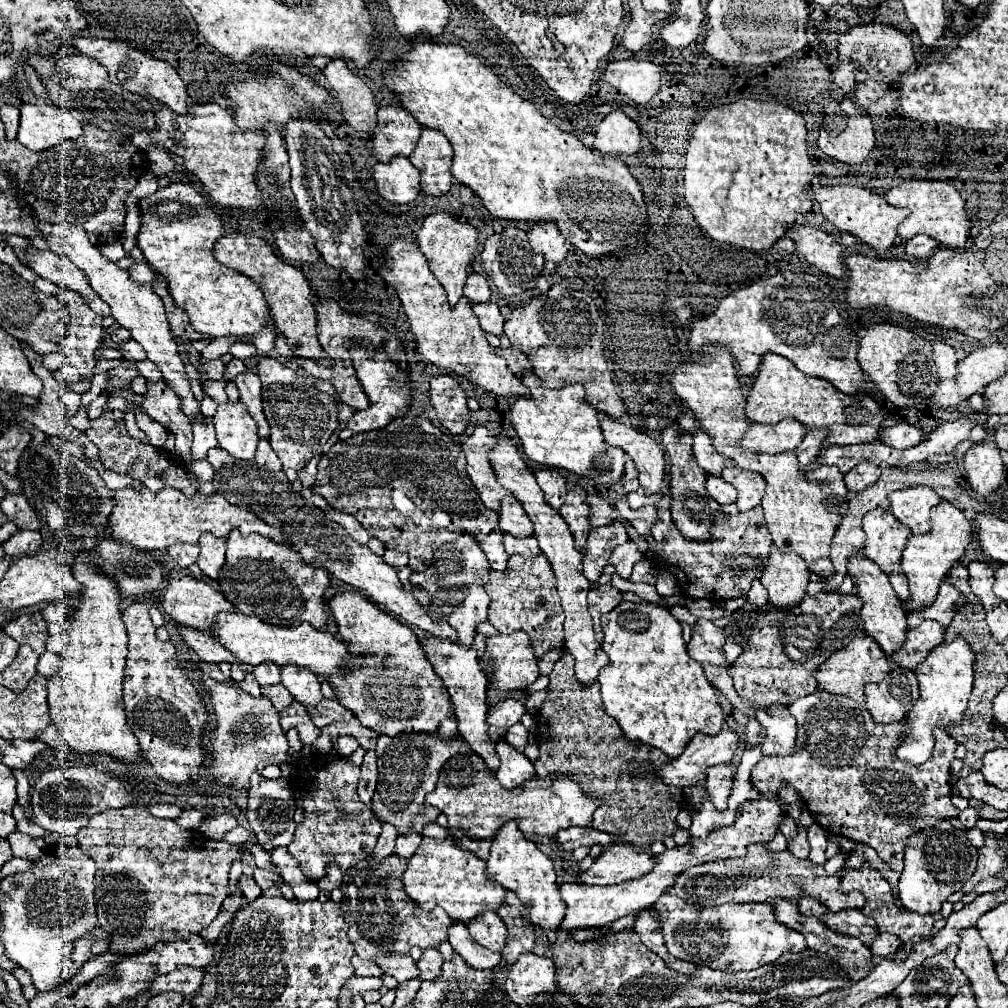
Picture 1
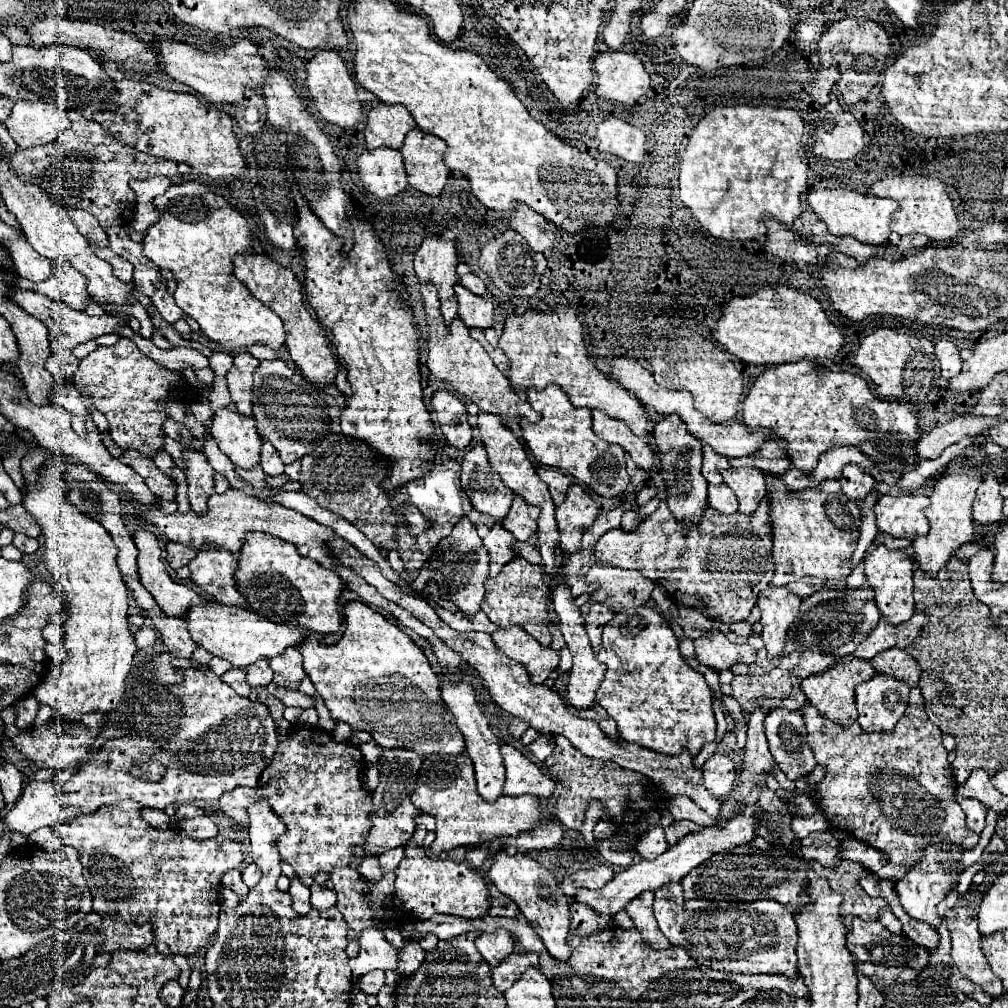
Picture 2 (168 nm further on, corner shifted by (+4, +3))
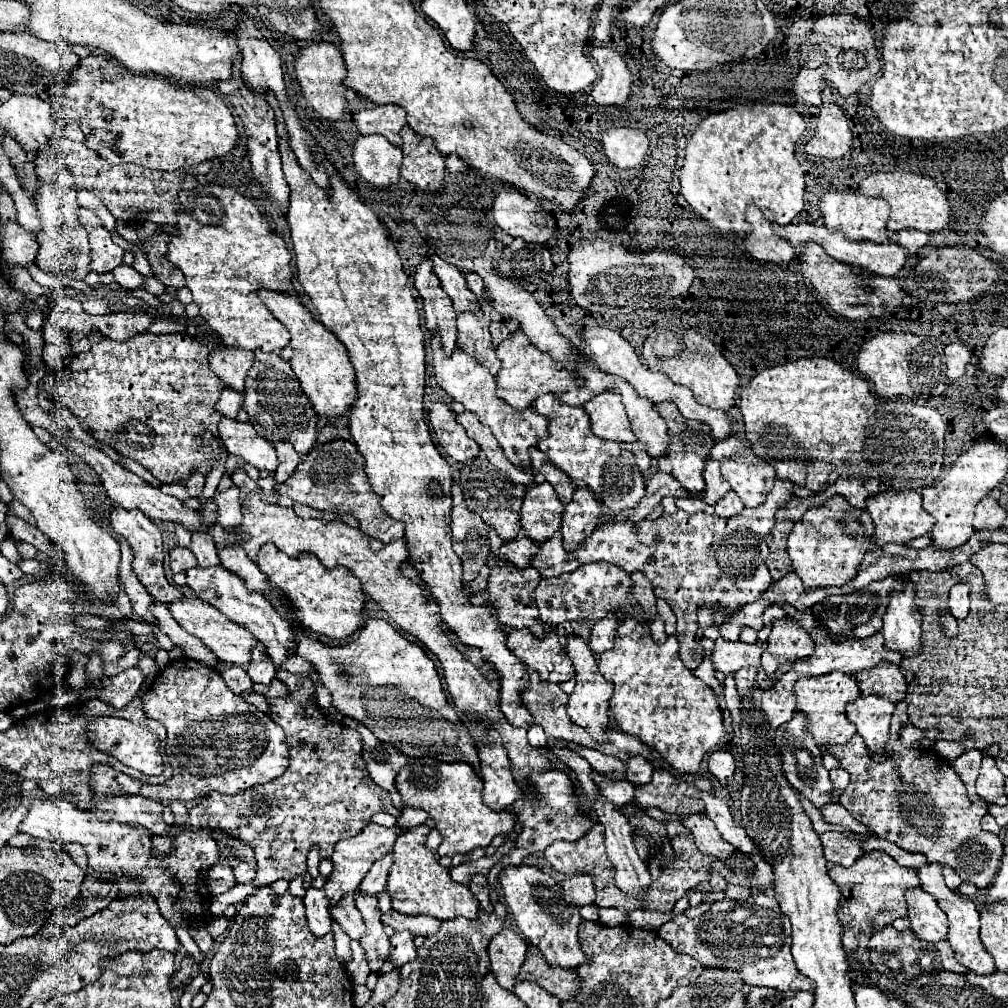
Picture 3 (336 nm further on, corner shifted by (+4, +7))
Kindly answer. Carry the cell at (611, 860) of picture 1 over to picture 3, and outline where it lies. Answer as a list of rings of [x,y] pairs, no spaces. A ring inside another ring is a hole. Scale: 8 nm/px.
[[[577,874],[577,876],[563,880],[561,888],[563,888],[565,894],[571,896],[573,904],[577,904],[577,906],[593,904],[593,900],[595,900],[595,886],[593,886],[593,880],[587,874]]]

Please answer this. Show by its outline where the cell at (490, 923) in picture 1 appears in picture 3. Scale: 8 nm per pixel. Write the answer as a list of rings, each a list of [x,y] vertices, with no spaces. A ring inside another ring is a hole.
[[[503,930],[489,944],[491,970],[495,970],[497,982],[509,992],[513,992],[515,978],[525,962],[525,952],[527,942],[513,930]]]

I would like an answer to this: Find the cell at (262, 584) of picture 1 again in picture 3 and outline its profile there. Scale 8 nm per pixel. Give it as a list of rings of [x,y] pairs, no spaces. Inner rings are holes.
[[[263,544],[259,550],[259,568],[269,576],[275,588],[283,590],[293,604],[295,618],[311,632],[323,634],[335,640],[343,640],[361,628],[363,602],[367,596],[363,592],[361,580],[347,572],[345,568],[327,570],[315,556],[303,554],[301,558],[289,558],[277,546]]]

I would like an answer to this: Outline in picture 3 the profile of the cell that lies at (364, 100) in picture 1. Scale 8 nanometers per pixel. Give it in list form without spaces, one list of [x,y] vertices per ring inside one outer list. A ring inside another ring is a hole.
[[[315,42],[311,46],[307,46],[305,50],[301,50],[297,62],[295,62],[295,74],[301,86],[301,92],[305,96],[305,100],[313,106],[313,110],[317,110],[323,118],[327,120],[339,120],[345,112],[345,96],[343,92],[347,90],[343,86],[343,78],[345,78],[345,64],[341,58],[341,52],[337,46],[329,44],[329,42]]]

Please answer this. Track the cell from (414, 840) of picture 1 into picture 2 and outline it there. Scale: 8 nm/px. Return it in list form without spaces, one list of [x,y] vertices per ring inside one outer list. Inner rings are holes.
[[[399,846],[395,850],[387,850],[387,854],[381,854],[379,856],[379,862],[381,862],[383,872],[395,870],[403,858],[405,858],[405,846]]]

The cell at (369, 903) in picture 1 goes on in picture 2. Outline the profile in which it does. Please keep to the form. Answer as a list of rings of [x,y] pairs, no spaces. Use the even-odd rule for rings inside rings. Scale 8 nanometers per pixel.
[[[339,868],[339,870],[331,872],[331,880],[333,880],[335,892],[337,892],[337,908],[345,916],[349,928],[355,932],[355,938],[347,946],[349,956],[355,956],[359,952],[359,934],[365,928],[403,930],[407,924],[411,924],[411,918],[403,916],[405,906],[395,898],[395,872],[385,874],[379,882],[367,882],[367,878],[363,878],[357,872],[357,868]]]

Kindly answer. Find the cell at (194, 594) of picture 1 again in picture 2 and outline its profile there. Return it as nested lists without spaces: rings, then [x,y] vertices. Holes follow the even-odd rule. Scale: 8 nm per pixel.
[[[135,530],[133,532],[133,538],[135,538],[135,546],[139,550],[137,562],[139,562],[139,578],[141,578],[141,584],[147,588],[147,592],[155,598],[155,602],[161,606],[161,610],[167,616],[185,616],[191,606],[197,606],[197,604],[207,602],[207,598],[201,596],[201,594],[197,594],[197,592],[193,592],[191,586],[181,584],[181,582],[175,582],[171,578],[171,574],[165,568],[165,562],[161,560],[161,548],[159,548],[157,536],[153,532],[149,532],[149,530]]]

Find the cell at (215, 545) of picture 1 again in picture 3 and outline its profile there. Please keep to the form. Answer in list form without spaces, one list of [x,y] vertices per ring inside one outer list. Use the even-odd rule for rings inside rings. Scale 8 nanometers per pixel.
[[[197,566],[197,568],[187,570],[187,586],[197,594],[197,598],[219,608],[219,612],[223,612],[229,620],[241,626],[247,626],[247,630],[251,630],[251,634],[255,634],[255,638],[267,646],[267,654],[271,656],[277,670],[281,668],[281,662],[289,658],[287,652],[289,652],[289,642],[293,638],[291,624],[283,620],[261,594],[249,592],[245,582],[239,576],[225,570],[223,566],[211,566],[211,568]]]

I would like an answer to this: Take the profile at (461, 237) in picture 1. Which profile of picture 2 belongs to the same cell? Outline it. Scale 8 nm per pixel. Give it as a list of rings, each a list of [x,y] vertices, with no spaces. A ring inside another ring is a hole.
[[[427,234],[415,254],[415,274],[419,280],[433,280],[441,300],[441,314],[447,324],[457,316],[459,302],[455,298],[455,284],[459,276],[455,272],[459,262],[457,246],[453,240],[445,240],[439,234]]]

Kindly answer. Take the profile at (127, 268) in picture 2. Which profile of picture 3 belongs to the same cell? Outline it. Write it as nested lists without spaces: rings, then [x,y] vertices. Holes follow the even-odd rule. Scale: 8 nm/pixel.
[[[79,208],[77,218],[79,218],[79,222],[85,226],[85,230],[89,234],[91,270],[97,272],[97,274],[111,272],[115,266],[121,264],[123,250],[111,240],[111,234],[103,228],[103,224],[99,222],[99,218],[95,214],[91,214],[85,208]]]

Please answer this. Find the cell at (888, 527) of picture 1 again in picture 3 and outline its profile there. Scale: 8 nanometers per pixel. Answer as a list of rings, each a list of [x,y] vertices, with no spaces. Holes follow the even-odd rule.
[[[907,580],[903,592],[895,592],[889,598],[887,614],[883,616],[883,638],[889,650],[901,652],[905,658],[919,654],[921,650],[921,614],[915,606],[913,584]]]

